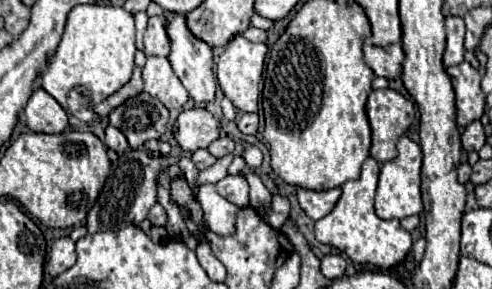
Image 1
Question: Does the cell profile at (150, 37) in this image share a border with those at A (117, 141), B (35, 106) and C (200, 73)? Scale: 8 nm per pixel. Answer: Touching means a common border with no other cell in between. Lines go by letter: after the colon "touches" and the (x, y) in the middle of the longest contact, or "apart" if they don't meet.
A: apart
B: apart
C: touches (168, 35)

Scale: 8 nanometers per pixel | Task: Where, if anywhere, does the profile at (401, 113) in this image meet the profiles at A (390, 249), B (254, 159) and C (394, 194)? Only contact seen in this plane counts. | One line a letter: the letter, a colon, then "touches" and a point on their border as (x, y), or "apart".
A: touches (375, 160)
B: apart
C: touches (396, 149)

